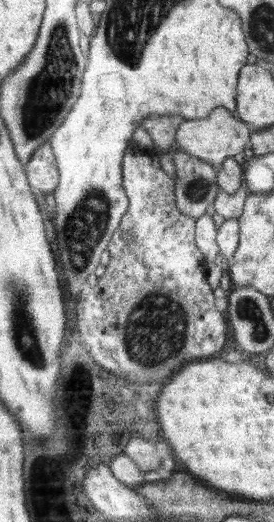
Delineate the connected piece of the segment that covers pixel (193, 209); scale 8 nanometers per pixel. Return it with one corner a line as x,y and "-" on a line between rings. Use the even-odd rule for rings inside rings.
175,149
169,155
173,156
177,174
175,183
179,209
192,218
204,216
218,193
217,171
203,159
182,150

